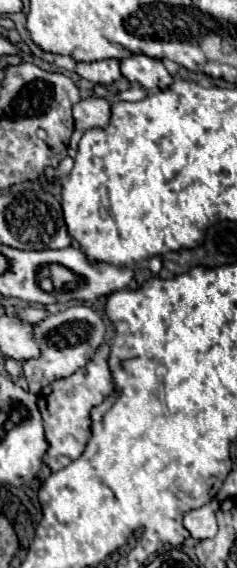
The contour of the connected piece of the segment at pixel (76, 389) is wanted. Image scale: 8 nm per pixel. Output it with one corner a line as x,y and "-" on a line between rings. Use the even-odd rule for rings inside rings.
100,344
100,348
96,348
94,358
84,368
78,368
72,376
64,380
56,380
54,384
50,384
38,394
46,440
50,442
50,448
46,452
46,464
54,472
82,456
92,426
90,410
102,404
112,394
112,374
108,368
108,354
110,354
110,346

